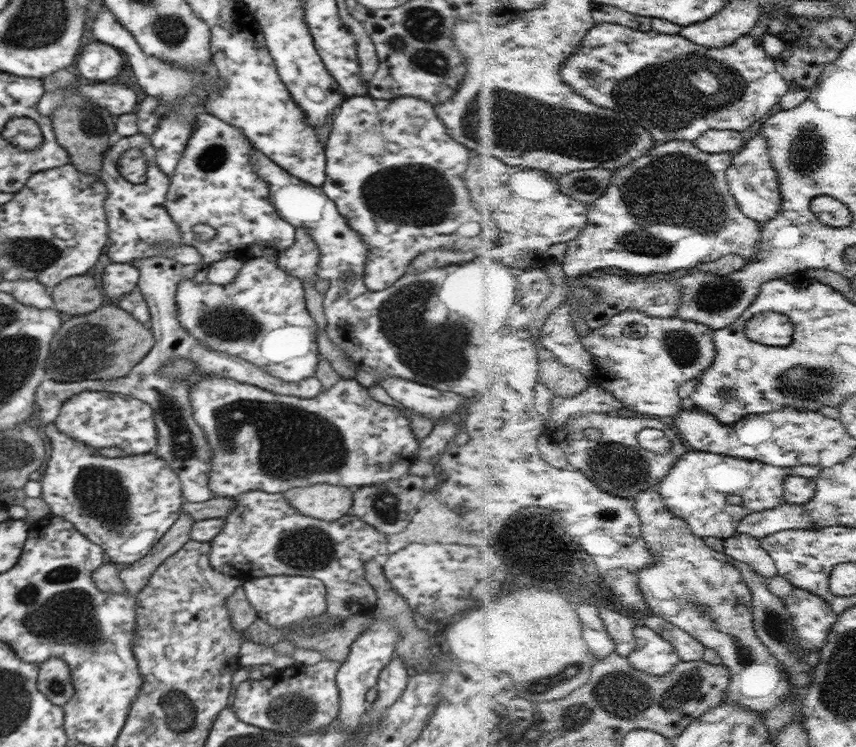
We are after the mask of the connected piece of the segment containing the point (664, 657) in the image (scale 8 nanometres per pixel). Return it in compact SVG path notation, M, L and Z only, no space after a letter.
M644 625L638 626L635 633L639 648L629 658L636 668L655 675L667 675L684 662L676 645L658 631Z

